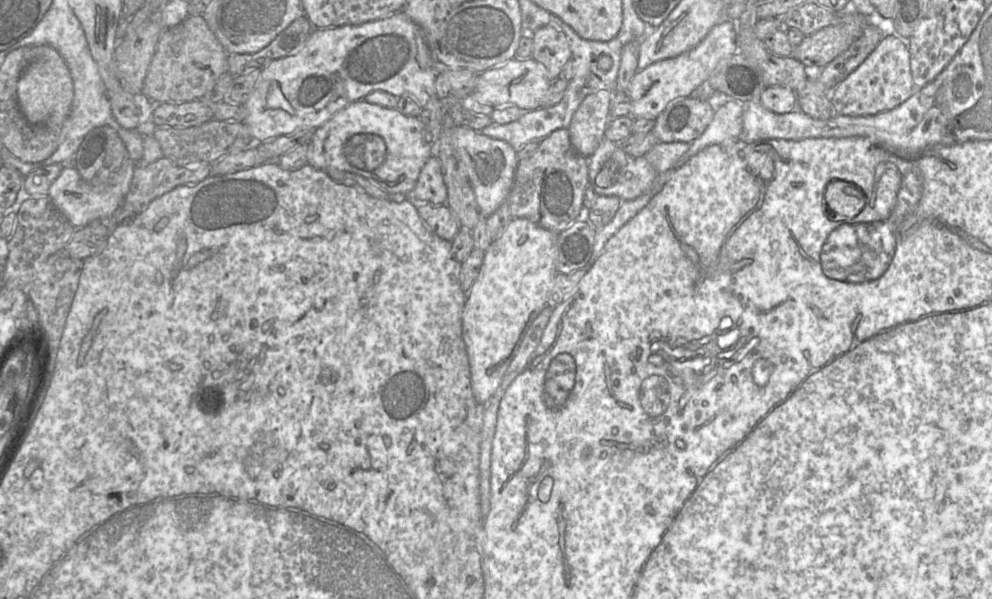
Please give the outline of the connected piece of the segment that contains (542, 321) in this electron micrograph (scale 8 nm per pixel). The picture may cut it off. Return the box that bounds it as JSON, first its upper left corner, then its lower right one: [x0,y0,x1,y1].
[493,306,553,400]

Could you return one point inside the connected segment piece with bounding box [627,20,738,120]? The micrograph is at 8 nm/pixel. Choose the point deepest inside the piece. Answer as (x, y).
(651, 90)

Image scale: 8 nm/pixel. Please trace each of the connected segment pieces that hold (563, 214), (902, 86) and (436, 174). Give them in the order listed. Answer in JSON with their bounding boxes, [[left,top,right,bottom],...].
[[507,129,589,233],[829,35,915,116],[409,155,447,203]]

